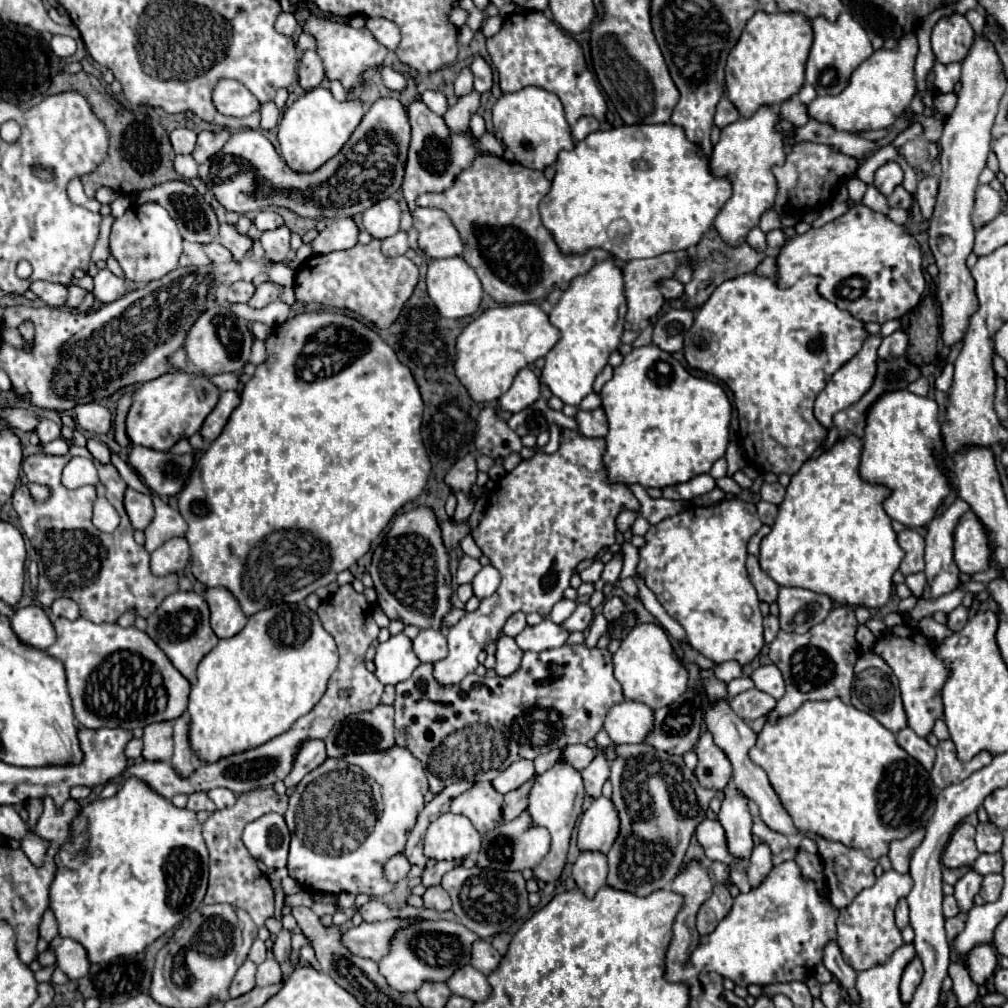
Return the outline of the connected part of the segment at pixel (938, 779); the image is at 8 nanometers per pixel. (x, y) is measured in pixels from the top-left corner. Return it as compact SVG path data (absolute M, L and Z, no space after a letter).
M943 740L937 746L937 760L935 760L935 766L933 766L933 772L931 772L933 784L939 790L943 790L943 788L947 788L951 784L959 784L965 778L969 778L973 772L977 772L983 766L991 764L991 760L993 760L991 752L979 752L973 760L961 762L961 760L957 760L953 742Z

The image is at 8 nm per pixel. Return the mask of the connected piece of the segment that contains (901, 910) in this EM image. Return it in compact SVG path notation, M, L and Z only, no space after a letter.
M901 898L897 902L897 908L895 908L895 924L899 930L903 930L907 924L909 924L909 908L907 908L907 900Z

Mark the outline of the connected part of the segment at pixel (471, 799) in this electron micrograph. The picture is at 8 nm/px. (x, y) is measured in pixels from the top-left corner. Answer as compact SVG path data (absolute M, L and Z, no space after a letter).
M475 782L473 788L453 800L451 812L467 816L473 826L485 834L503 822L503 794L499 794L491 782Z

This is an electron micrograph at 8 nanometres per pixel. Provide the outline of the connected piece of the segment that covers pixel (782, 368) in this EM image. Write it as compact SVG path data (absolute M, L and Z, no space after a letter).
M755 272L741 274L715 288L709 300L697 310L691 330L707 330L715 336L719 346L713 356L693 356L691 350L687 350L685 358L689 366L713 374L733 390L735 406L739 410L739 432L745 458L749 464L761 464L765 472L785 472L793 476L819 448L827 436L827 430L815 420L813 402L831 380L831 370L835 374L861 350L861 344L869 338L869 332L861 320L853 318L845 310L839 310L833 302L825 300L817 292L819 280L819 276L805 276L789 288L779 288L775 278L759 276Z

